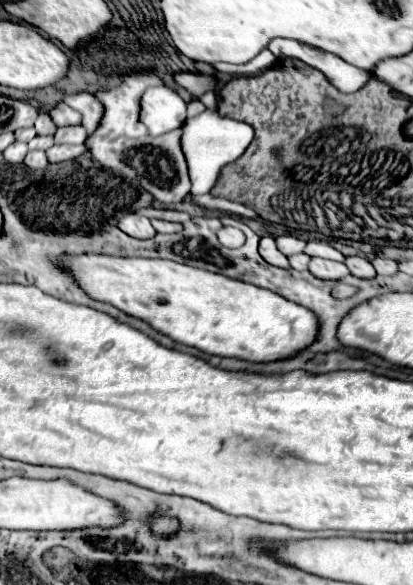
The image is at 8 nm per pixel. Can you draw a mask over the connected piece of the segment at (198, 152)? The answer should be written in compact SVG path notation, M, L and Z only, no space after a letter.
M206 109L202 115L198 115L194 119L188 119L182 129L184 129L182 149L184 149L186 161L188 161L192 195L208 193L214 187L214 183L220 175L220 169L224 165L232 163L234 159L238 159L250 145L250 125L220 117L216 111L210 111L210 109Z

